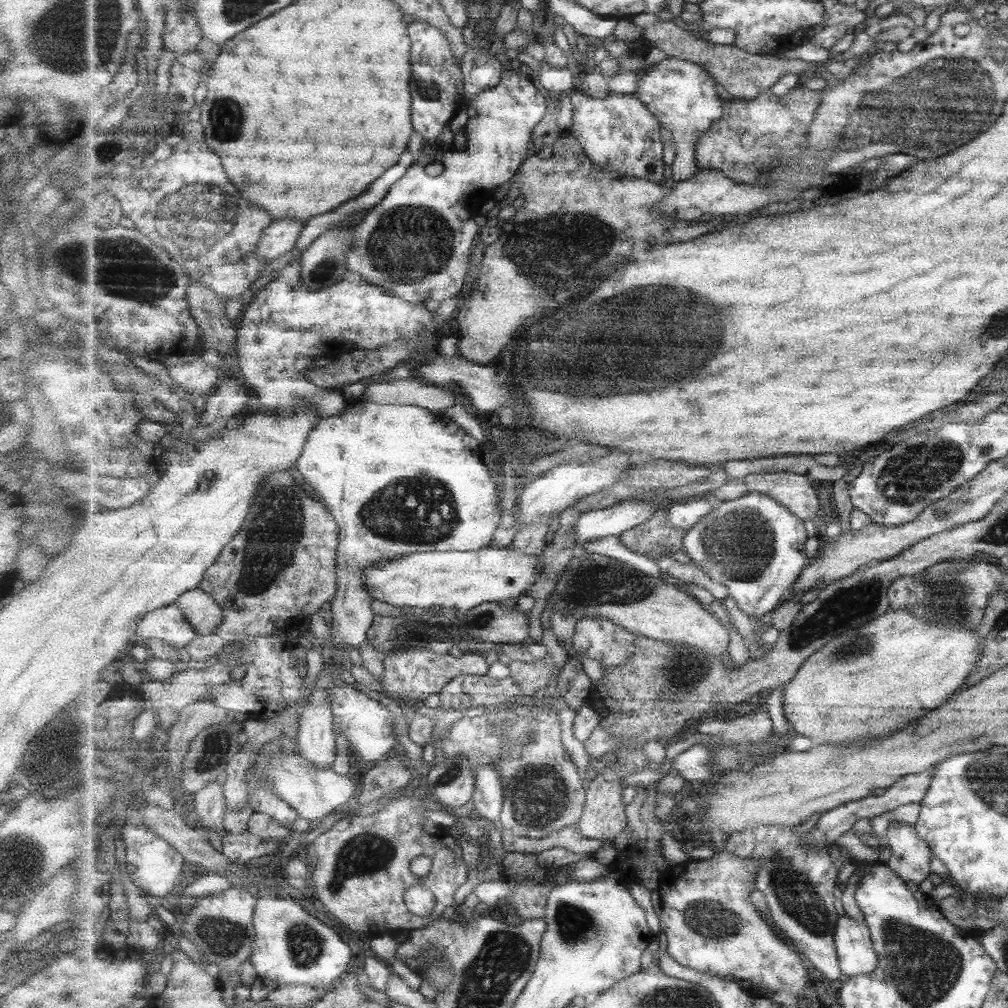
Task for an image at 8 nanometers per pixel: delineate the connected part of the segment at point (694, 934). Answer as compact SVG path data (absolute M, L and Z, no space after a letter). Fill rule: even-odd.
M725 850L717 852L710 859L689 860L667 866L655 882L661 896L659 923L667 936L667 950L682 965L738 982L751 995L767 996L783 990L798 998L809 984L809 970L803 964L801 954L773 932L752 900L757 874L758 862L754 858L735 856Z

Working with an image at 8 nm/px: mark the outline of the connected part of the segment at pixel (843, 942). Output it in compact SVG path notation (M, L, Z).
M844 912L838 915L835 936L842 974L847 977L866 975L877 966L879 955L875 950L870 928L865 922L859 922Z

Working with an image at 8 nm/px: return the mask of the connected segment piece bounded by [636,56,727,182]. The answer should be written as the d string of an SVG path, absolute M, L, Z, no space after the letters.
M666 56L658 64L643 66L636 70L639 75L636 96L659 117L659 123L668 129L674 145L674 162L671 164L672 178L679 182L699 175L697 147L700 138L709 132L711 125L723 117L727 101L717 94L717 82L703 66L681 58Z

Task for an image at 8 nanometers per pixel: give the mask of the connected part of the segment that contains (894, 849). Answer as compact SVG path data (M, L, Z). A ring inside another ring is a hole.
M893 820L888 825L888 846L891 858L887 865L900 877L920 885L931 874L930 844L923 840L915 825Z

